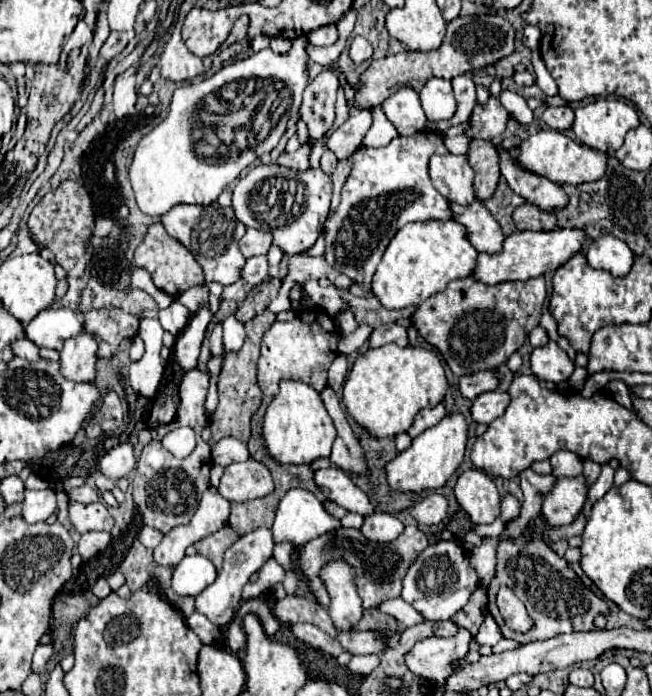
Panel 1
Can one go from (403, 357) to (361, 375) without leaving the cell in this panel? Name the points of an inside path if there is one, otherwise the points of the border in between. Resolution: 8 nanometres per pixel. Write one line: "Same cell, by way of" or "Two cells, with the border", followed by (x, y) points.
Same cell, by way of (379, 360)

